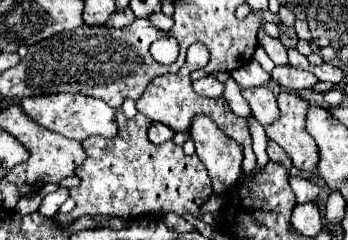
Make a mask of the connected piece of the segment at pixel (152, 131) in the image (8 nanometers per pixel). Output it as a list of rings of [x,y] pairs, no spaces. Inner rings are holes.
[[[151,123],[151,127],[149,127],[147,133],[149,133],[149,141],[155,143],[155,145],[165,143],[165,141],[173,139],[173,135],[175,135],[175,131],[171,127],[163,125],[163,123]]]

